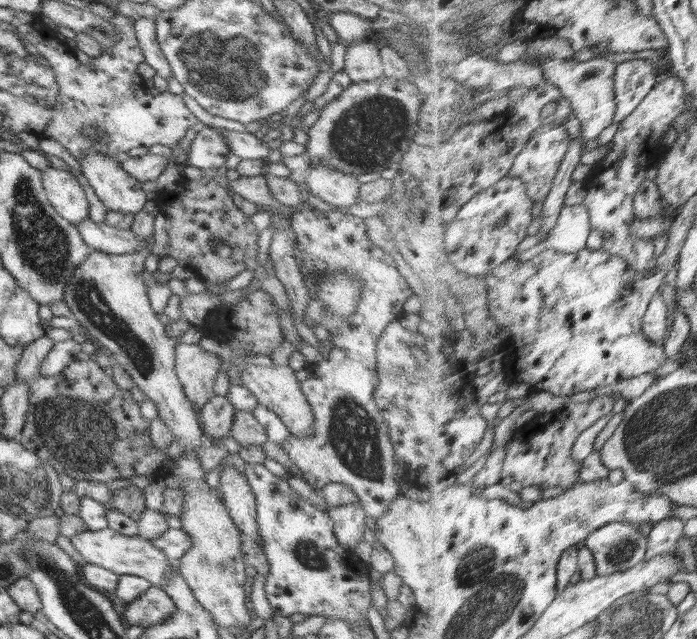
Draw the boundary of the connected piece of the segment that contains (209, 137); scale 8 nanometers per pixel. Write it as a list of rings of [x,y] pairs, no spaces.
[[[206,126],[197,132],[191,146],[190,152],[184,158],[188,164],[196,168],[210,168],[217,170],[226,164],[230,148],[222,134],[214,127]]]

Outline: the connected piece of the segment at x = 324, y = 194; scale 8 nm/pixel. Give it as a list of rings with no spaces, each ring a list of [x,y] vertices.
[[[310,167],[306,171],[310,192],[336,208],[348,208],[359,200],[359,186],[355,175],[344,174],[334,168]]]

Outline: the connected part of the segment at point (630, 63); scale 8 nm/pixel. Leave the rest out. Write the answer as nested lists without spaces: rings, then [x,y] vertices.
[[[632,59],[620,63],[615,75],[618,112],[614,122],[622,123],[659,84],[658,68],[650,59]]]

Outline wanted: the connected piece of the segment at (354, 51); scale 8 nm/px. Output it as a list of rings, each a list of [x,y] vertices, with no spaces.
[[[362,40],[347,45],[345,53],[345,72],[352,83],[366,83],[383,80],[383,66],[380,60],[380,46],[371,40]]]

